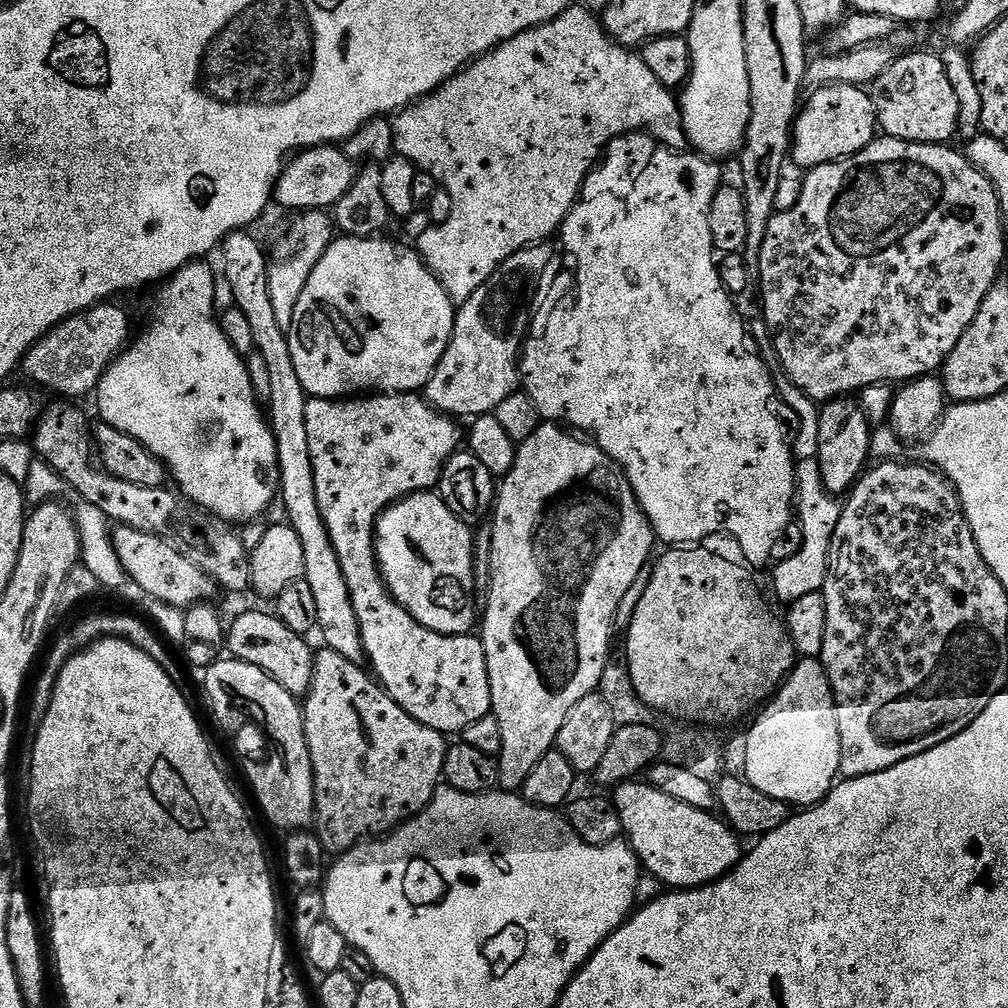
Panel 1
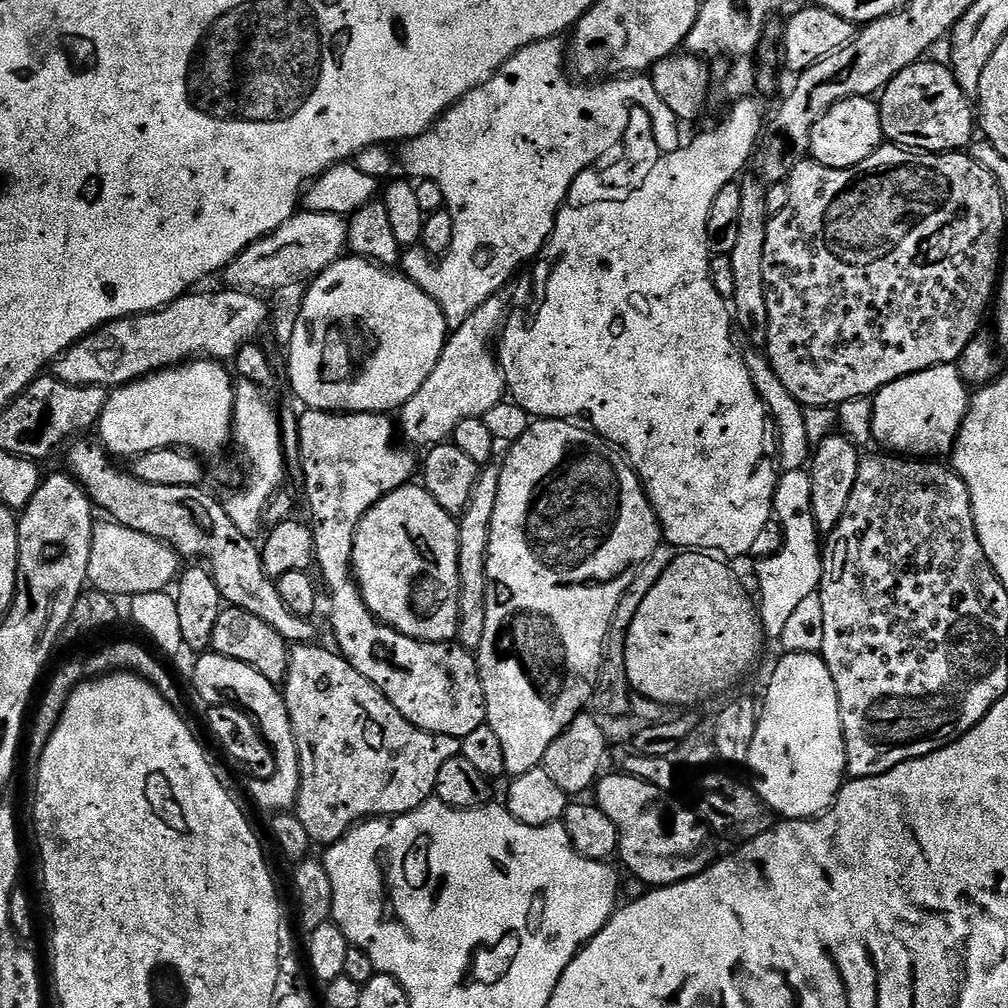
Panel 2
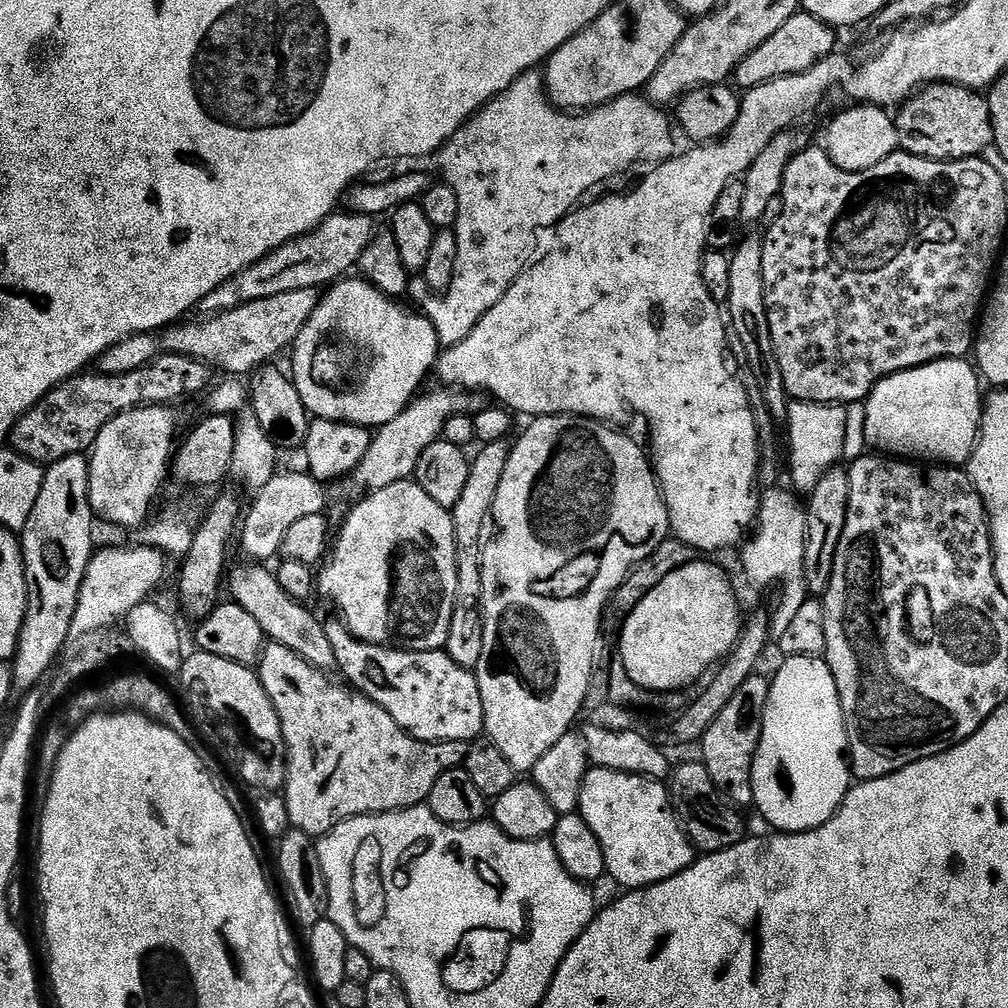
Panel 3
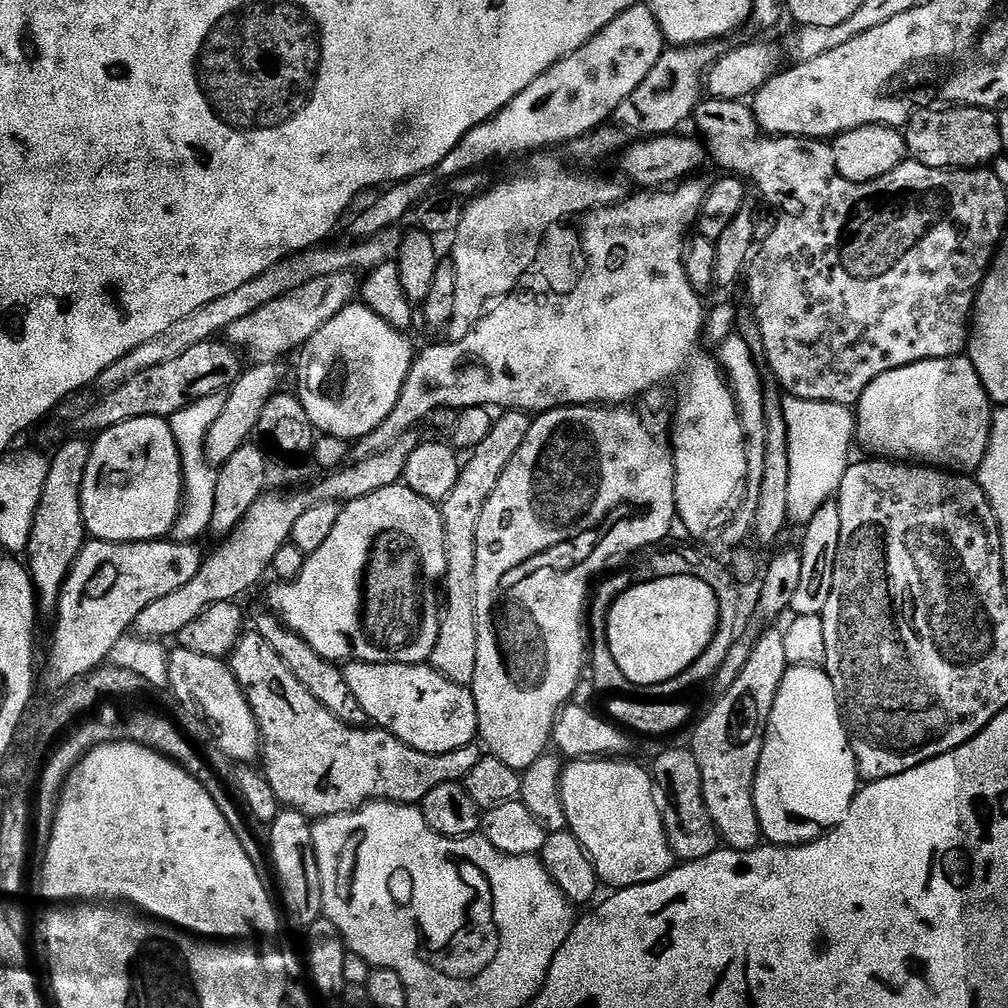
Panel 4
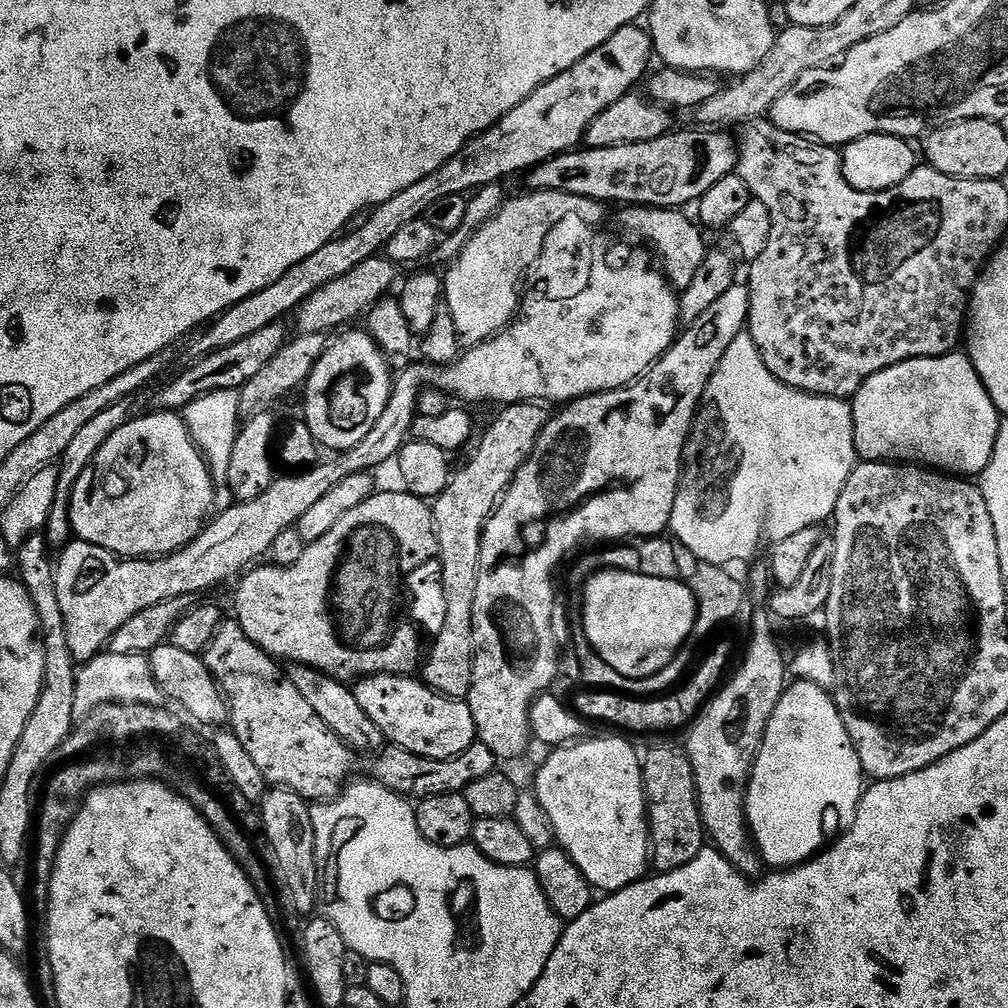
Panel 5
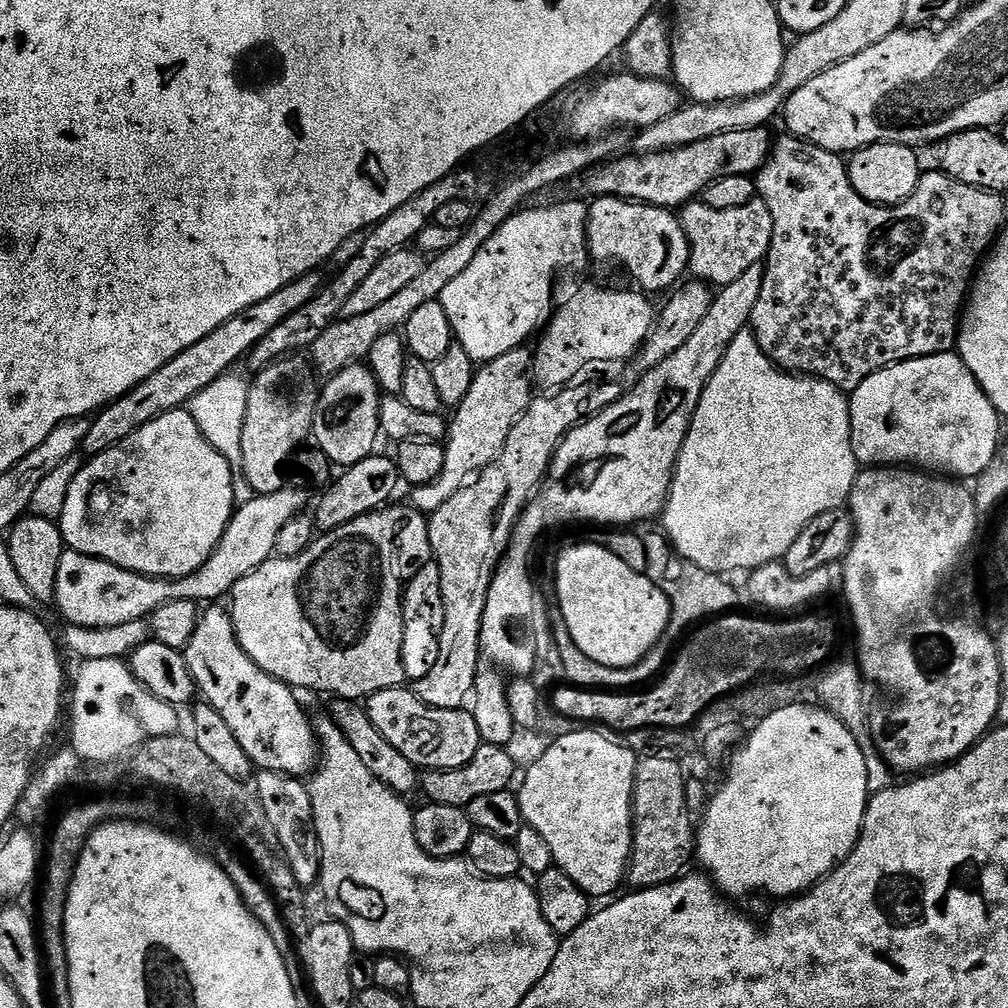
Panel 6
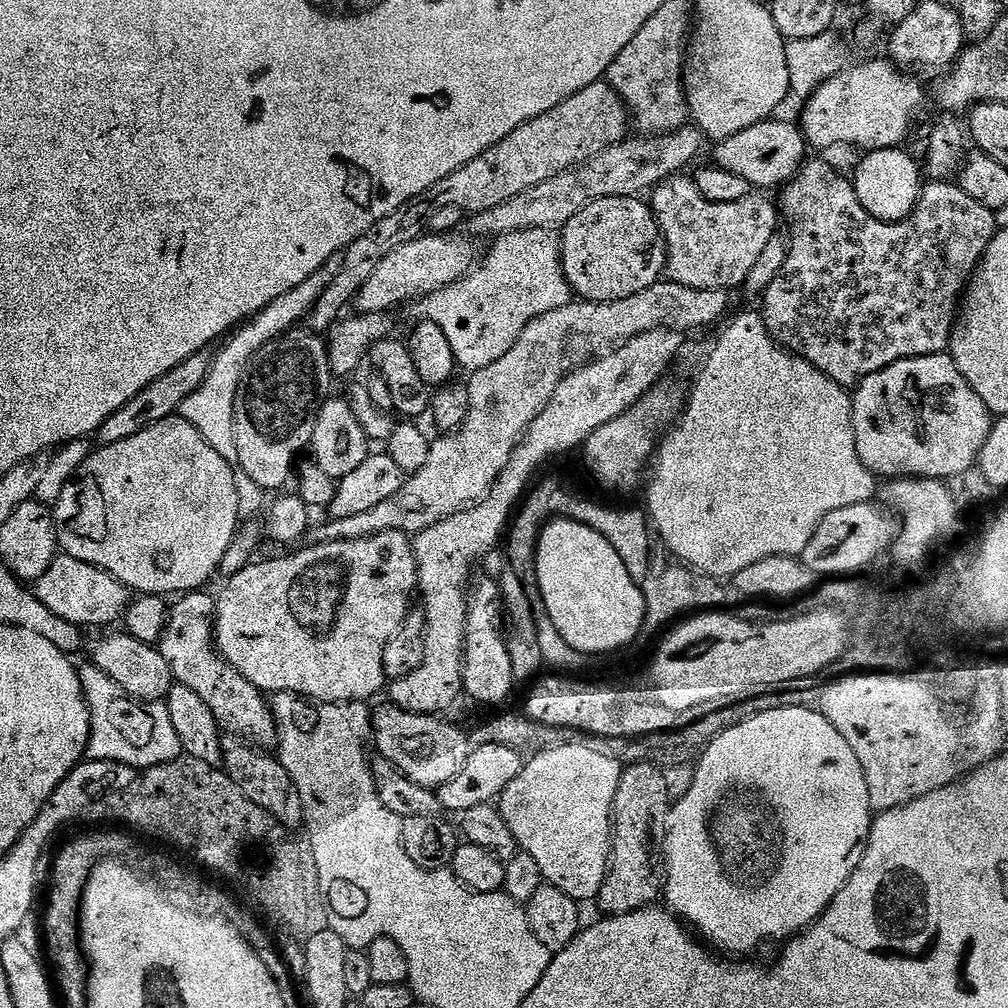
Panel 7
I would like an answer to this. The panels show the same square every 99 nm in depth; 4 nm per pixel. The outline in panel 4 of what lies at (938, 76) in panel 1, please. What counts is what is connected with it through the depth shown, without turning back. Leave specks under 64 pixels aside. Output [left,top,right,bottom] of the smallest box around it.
[902,106,1005,170]

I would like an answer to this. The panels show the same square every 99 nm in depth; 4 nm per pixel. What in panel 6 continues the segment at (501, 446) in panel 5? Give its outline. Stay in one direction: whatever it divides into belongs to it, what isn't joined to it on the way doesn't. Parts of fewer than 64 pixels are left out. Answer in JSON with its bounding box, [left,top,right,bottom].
[414,384,626,708]

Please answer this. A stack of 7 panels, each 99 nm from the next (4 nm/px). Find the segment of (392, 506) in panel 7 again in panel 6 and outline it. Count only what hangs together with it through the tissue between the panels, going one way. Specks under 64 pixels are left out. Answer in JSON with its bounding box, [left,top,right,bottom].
[410,346,534,514]

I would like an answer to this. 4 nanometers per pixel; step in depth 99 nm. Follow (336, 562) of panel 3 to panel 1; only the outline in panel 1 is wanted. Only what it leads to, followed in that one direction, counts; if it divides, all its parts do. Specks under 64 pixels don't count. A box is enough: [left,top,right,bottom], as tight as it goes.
[376,491,478,636]

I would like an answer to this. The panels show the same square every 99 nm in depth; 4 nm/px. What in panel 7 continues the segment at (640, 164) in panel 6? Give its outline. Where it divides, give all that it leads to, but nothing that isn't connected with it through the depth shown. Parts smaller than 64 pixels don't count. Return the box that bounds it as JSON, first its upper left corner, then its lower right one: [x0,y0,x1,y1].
[715,118,806,190]

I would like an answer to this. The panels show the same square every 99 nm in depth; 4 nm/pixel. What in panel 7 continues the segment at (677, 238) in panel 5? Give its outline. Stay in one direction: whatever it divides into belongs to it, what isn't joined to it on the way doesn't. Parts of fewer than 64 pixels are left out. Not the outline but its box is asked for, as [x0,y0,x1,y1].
[560,196,668,304]

